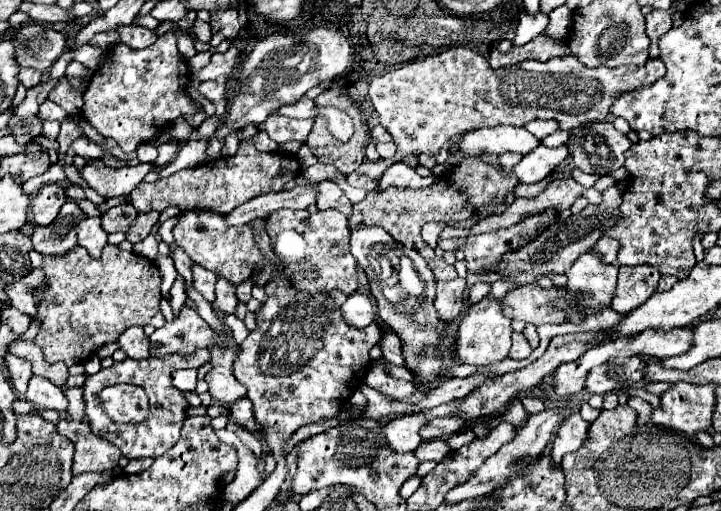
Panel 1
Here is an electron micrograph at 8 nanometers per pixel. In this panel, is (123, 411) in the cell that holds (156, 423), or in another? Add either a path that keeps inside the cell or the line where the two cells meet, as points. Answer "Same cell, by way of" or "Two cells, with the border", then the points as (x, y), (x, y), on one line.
Two cells, with the border (98, 400), (101, 410), (104, 410), (104, 413), (107, 415), (108, 421), (116, 425), (137, 425), (143, 423), (149, 417), (149, 397), (144, 390)

